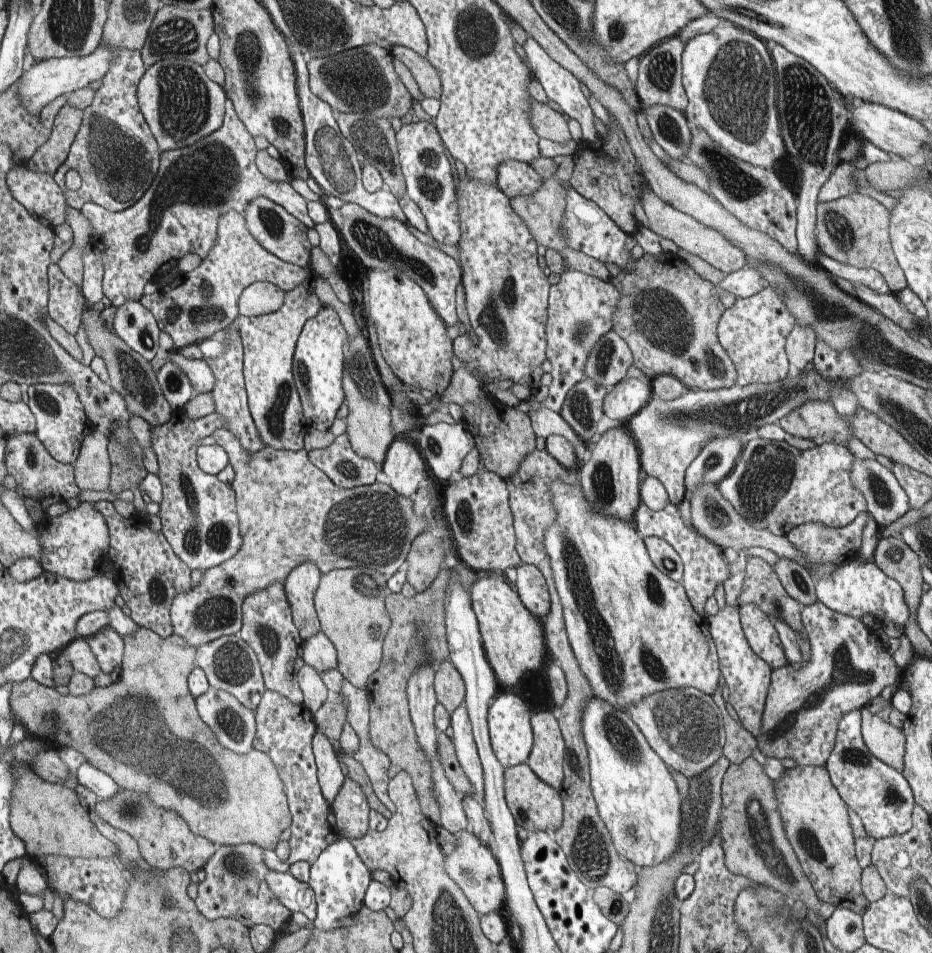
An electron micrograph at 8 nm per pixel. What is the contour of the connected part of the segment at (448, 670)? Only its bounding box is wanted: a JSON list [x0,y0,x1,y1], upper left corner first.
[436,658,465,714]

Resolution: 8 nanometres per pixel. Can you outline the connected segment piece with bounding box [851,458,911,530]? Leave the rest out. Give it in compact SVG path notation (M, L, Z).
M855 458L853 469L851 470L851 479L853 485L867 500L866 511L880 526L880 530L892 524L897 518L904 516L911 508L909 496L894 476L894 473L876 460L861 461Z

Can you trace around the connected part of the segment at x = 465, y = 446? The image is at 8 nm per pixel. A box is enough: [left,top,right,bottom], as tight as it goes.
[415,422,474,480]

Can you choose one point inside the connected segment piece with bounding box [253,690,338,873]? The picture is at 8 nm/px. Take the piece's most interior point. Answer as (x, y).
(286, 732)

